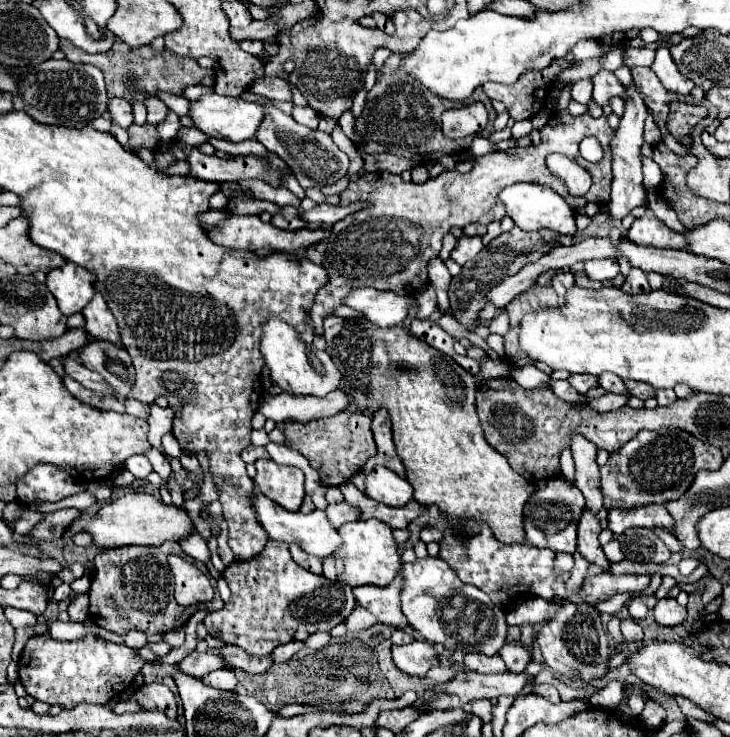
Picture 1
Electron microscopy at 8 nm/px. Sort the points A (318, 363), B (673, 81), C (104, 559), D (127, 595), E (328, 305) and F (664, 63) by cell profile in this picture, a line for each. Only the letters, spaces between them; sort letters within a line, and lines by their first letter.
A
B F
C D
E

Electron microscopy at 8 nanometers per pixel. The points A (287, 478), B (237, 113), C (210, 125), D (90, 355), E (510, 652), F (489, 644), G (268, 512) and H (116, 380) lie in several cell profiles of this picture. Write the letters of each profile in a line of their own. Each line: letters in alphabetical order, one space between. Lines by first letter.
A
B C
D H
E
F
G

